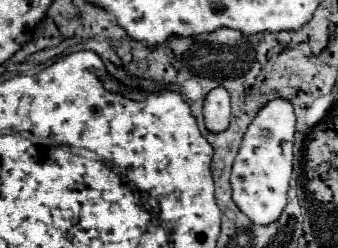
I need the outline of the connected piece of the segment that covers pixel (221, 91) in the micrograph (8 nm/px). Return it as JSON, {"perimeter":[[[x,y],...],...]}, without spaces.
{"perimeter":[[[223,86],[211,90],[205,98],[203,118],[209,132],[225,132],[231,124],[231,102]]]}

